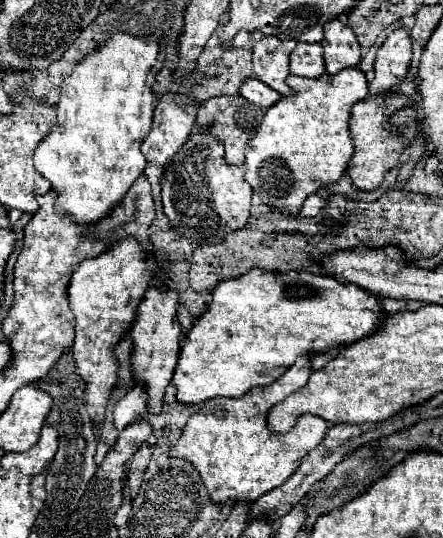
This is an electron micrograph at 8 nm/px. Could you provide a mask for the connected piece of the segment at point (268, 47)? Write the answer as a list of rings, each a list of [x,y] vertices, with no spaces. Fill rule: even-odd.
[[[262,37],[254,43],[252,63],[254,75],[280,95],[292,95],[292,89],[286,85],[290,53],[297,45],[296,41],[281,41],[278,37]]]

